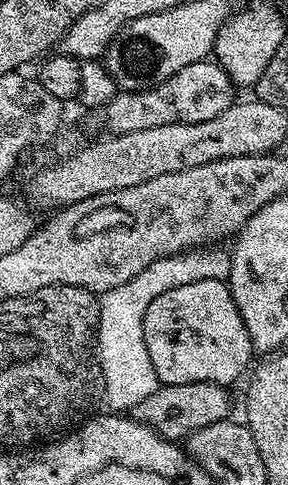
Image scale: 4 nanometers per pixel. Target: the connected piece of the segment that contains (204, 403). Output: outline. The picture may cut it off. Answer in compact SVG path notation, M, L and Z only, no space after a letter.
M211 382L159 385L156 392L148 396L147 399L142 400L140 404L134 406L132 416L138 422L152 427L162 438L166 438L169 442L178 442L179 440L189 438L192 432L200 432L200 428L208 428L208 424L227 421L231 417L230 392L227 387L220 384L212 384Z

